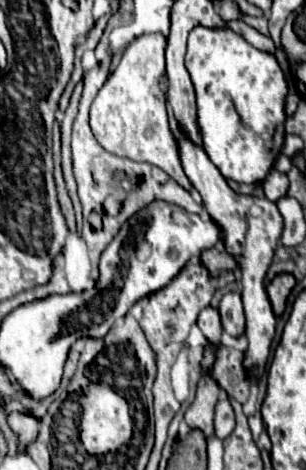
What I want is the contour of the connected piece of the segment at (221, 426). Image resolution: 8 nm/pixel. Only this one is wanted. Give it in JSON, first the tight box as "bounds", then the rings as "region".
{"bounds":[215,406,235,440],"region":[[[231,406],[229,408],[221,408],[217,410],[217,418],[215,418],[215,436],[219,440],[225,440],[235,428],[235,416]]]}

